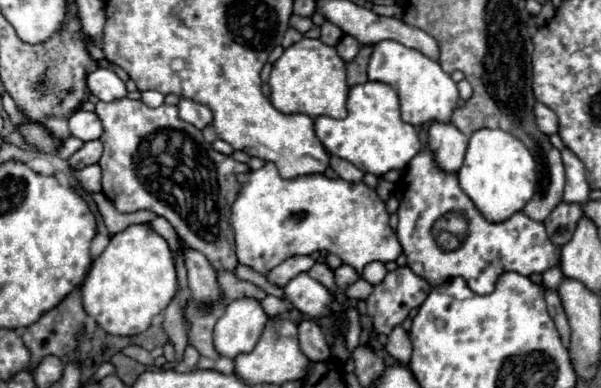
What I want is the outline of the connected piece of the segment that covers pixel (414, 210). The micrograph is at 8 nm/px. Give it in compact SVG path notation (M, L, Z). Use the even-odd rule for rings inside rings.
M418 126L418 136L422 140L422 152L418 152L402 178L404 196L398 208L398 228L396 236L406 254L408 266L422 276L430 286L444 284L450 278L462 276L470 290L476 294L490 294L496 286L496 280L504 272L518 272L522 276L542 274L552 266L560 264L560 246L552 244L544 224L528 218L524 212L516 212L512 218L500 224L492 224L484 220L484 216L476 210L472 200L460 190L458 174L438 170L434 154L428 146L428 134L424 126ZM448 212L462 212L468 220L468 234L458 250L442 250L432 234L432 226L438 218Z

